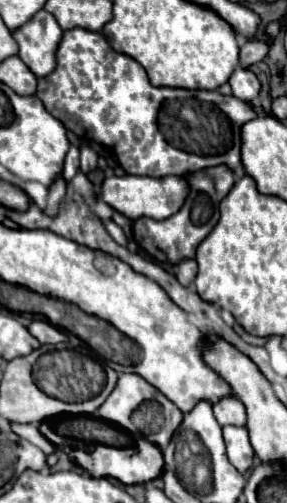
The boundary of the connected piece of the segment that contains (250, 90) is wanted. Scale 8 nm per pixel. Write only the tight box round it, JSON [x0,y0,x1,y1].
[229,67,261,101]

